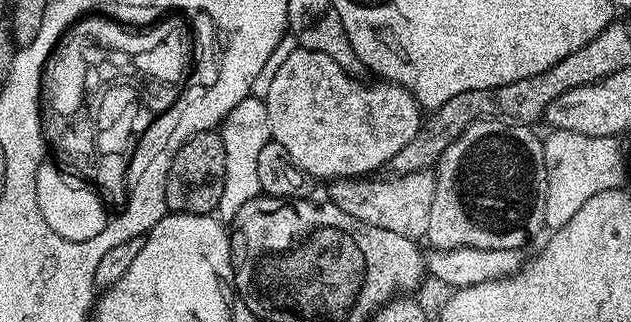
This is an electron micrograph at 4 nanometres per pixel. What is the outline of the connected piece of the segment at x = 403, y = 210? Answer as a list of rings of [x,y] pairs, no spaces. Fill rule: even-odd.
[[[434,171],[414,172],[404,176],[391,174],[388,177],[388,180],[336,178],[329,184],[330,203],[369,226],[377,226],[381,230],[393,230],[393,234],[401,234],[414,241],[426,237],[429,230],[429,210],[433,206]]]

